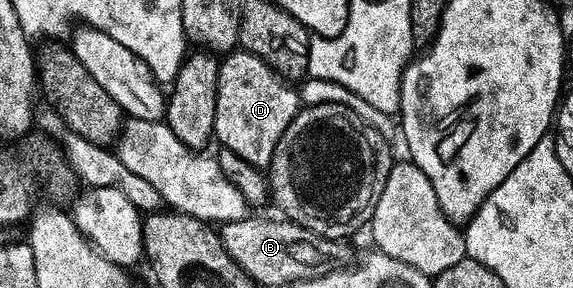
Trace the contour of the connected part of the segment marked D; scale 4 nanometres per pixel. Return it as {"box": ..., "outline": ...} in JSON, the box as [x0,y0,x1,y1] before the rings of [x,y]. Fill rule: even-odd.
{"box":[215,49,302,169],"outline":[[[240,49],[229,54],[220,64],[218,113],[215,138],[225,151],[238,153],[242,161],[261,169],[272,166],[272,158],[294,117],[302,110],[301,92],[270,69],[266,61]]]}

